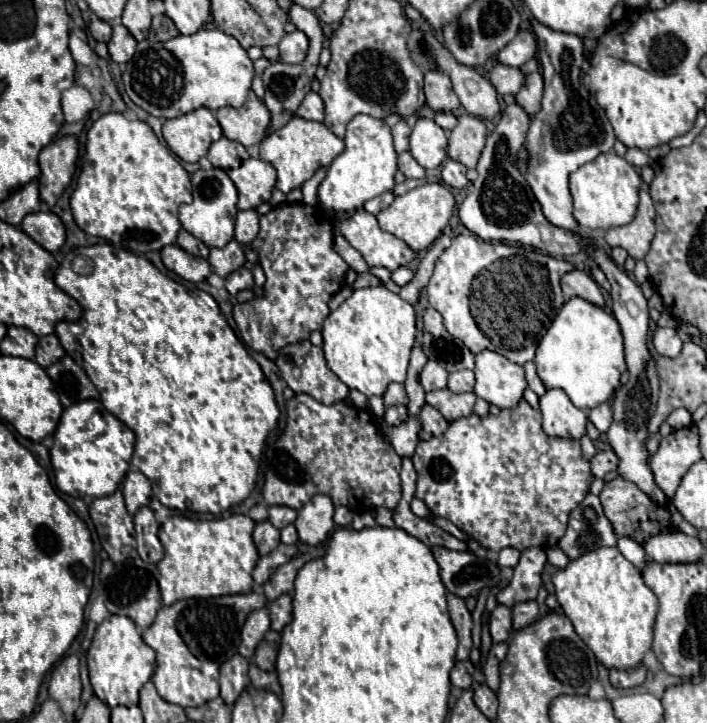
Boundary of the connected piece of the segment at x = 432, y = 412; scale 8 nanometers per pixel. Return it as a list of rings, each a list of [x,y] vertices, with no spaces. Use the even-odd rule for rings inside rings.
[[[429,404],[423,406],[419,418],[421,418],[421,426],[423,426],[423,430],[429,432],[429,434],[433,434],[433,436],[443,434],[443,432],[447,430],[447,426],[449,426],[449,422],[447,422],[447,420],[445,420],[433,406],[429,406]]]

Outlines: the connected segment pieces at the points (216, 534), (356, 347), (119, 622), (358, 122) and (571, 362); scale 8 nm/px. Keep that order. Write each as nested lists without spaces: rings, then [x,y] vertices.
[[[179,514],[167,518],[159,530],[165,556],[157,564],[163,604],[171,606],[185,598],[215,598],[251,592],[251,572],[259,560],[259,552],[251,538],[253,526],[255,522],[243,514],[217,520],[189,520]]]
[[[385,286],[355,290],[337,310],[333,310],[323,322],[323,350],[327,366],[339,376],[343,384],[363,392],[365,396],[381,396],[391,382],[405,382],[411,346],[415,342],[415,308],[389,292]]]
[[[109,616],[103,620],[93,636],[91,648],[87,652],[87,666],[93,692],[107,706],[133,706],[139,702],[141,686],[155,672],[155,652],[143,642],[135,622],[123,616]]]
[[[357,114],[347,124],[345,150],[331,162],[325,180],[319,186],[319,204],[335,212],[355,212],[383,192],[393,190],[397,172],[397,152],[393,148],[391,128],[373,116]]]
[[[571,298],[537,346],[537,374],[545,388],[559,388],[577,408],[591,410],[607,402],[617,390],[625,370],[623,348],[623,336],[611,312],[583,298]]]

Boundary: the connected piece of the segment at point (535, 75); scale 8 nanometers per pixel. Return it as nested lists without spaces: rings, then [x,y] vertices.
[[[531,72],[527,74],[525,84],[517,92],[515,100],[527,112],[529,118],[535,118],[535,114],[541,110],[541,98],[543,98],[543,78],[539,72]]]

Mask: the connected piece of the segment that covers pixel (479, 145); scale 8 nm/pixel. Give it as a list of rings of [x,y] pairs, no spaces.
[[[469,114],[459,116],[459,124],[449,136],[447,154],[451,160],[461,162],[465,168],[475,168],[485,146],[487,128],[485,124]]]

